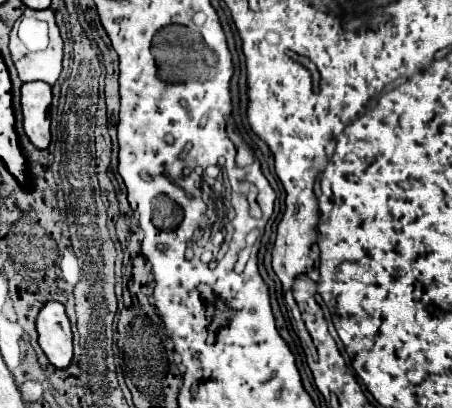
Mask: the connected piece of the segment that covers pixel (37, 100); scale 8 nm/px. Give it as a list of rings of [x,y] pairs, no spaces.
[[[34,81],[22,85],[22,115],[24,131],[34,147],[46,149],[50,143],[50,115],[48,107],[52,101],[52,87]]]

